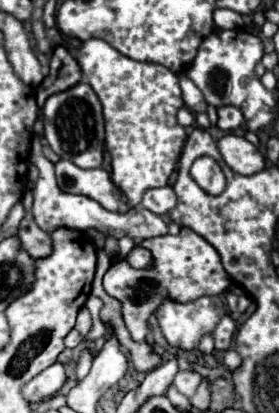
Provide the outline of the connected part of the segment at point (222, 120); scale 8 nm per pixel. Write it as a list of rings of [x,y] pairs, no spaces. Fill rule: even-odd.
[[[224,106],[218,110],[218,128],[222,128],[224,132],[232,132],[232,130],[240,130],[244,128],[246,120],[242,116],[242,112],[234,106]]]

